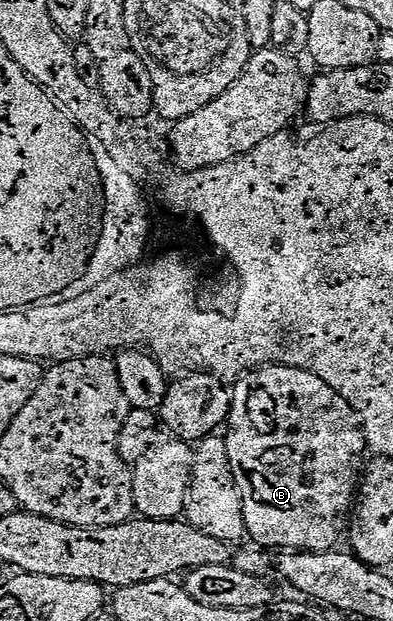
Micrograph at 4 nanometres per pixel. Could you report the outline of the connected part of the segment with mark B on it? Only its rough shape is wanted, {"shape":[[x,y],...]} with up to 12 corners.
{"shape":[[259,365],[225,422],[243,525],[329,551],[363,428],[321,377]]}

